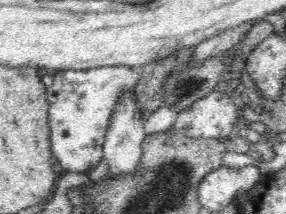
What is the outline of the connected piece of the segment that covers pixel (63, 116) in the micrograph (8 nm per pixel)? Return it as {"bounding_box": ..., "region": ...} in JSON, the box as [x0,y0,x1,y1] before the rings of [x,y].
{"bounding_box":[46,65,140,173],"region":[[[124,65],[52,72],[54,85],[46,89],[51,151],[67,172],[87,173],[103,160],[104,138],[121,93],[134,89],[140,74],[139,69]]]}

